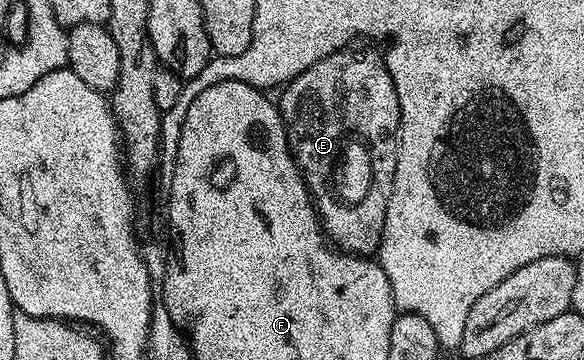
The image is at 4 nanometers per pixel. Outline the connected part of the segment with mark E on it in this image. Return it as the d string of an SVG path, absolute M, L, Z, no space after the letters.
M365 45L362 51L342 49L323 57L311 69L299 73L280 92L279 110L285 123L289 150L305 176L317 217L334 248L350 255L369 257L380 248L387 201L397 164L397 131L401 127L399 99L382 52Z

